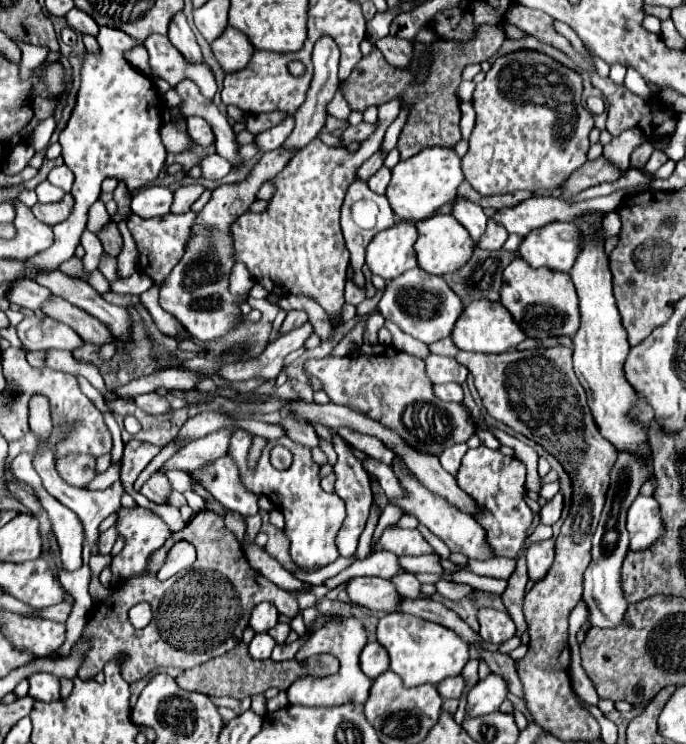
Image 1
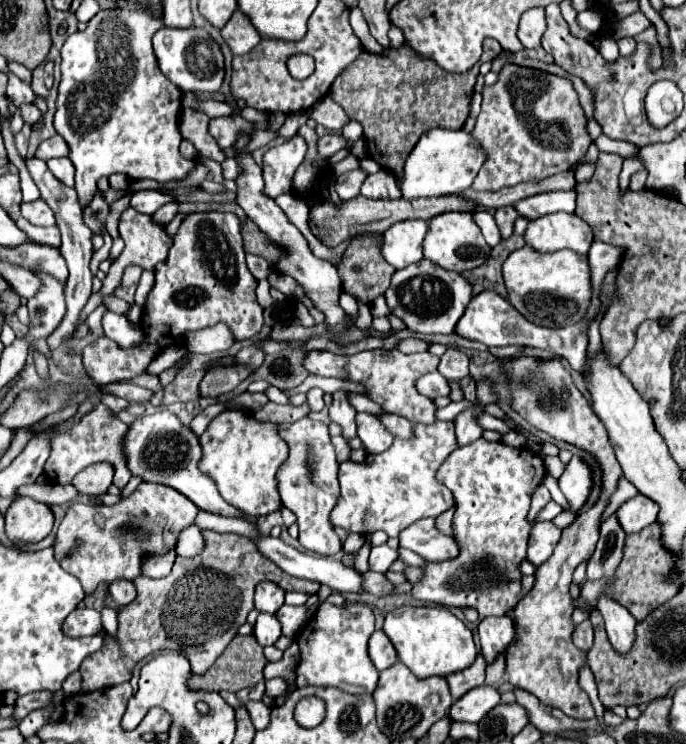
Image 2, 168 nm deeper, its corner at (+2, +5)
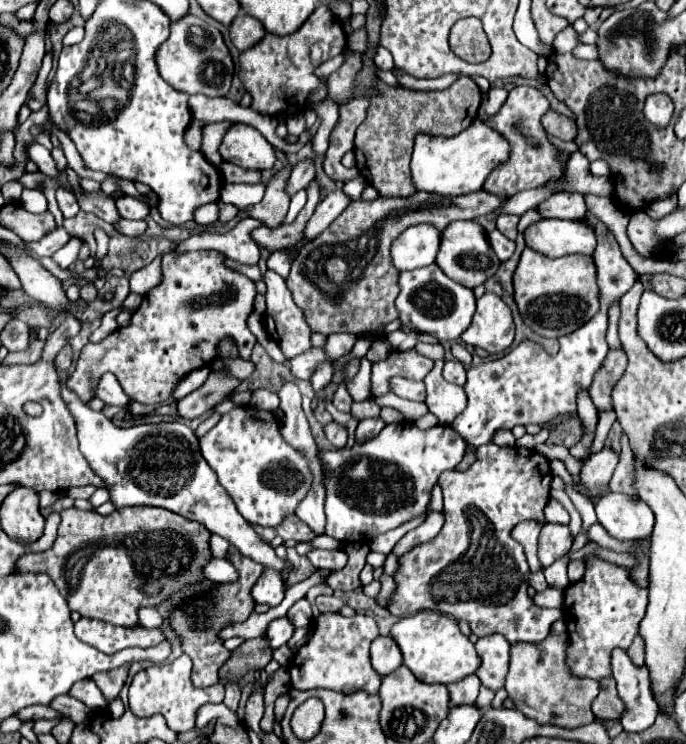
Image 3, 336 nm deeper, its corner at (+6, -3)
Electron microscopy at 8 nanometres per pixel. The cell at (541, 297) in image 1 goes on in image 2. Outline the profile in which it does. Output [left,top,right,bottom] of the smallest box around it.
[503,244,591,328]

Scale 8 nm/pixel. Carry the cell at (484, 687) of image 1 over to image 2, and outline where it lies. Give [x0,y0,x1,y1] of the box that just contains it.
[447,686,499,724]

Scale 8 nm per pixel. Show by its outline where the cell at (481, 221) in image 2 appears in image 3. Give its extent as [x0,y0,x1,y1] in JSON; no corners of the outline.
[487,230,515,260]

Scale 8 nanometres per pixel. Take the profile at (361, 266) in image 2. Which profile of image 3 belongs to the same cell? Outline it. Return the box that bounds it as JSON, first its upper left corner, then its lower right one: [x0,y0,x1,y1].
[287,190,507,336]

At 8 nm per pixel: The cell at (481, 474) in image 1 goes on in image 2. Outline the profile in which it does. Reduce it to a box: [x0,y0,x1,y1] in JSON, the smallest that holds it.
[413,438,547,620]

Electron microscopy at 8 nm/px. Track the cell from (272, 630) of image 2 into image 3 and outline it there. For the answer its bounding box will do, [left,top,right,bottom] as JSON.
[267,618,293,650]

